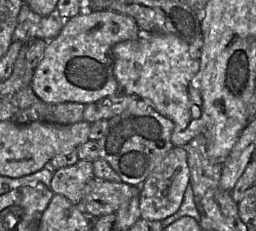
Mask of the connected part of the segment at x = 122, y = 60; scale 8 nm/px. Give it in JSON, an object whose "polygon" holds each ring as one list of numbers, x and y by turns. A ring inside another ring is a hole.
{"polygon":[[140,30,140,36,115,44,112,48,113,74,117,81,117,95,136,95,149,102,162,116,171,120,174,129,171,134,173,146,184,147,195,136,203,134,206,127,206,115,202,98,197,87,199,60,191,57,189,44,173,34,151,34]]}

